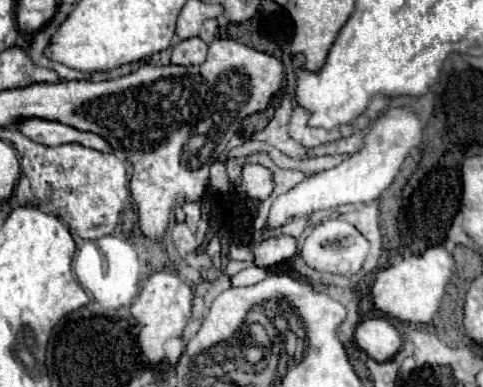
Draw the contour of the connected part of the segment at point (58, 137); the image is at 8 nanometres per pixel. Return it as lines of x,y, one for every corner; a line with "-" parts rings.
32,117
30,121
22,121
22,125
16,125
16,129
30,137
32,141
38,141
40,145
64,145
64,143
80,143
90,149
98,149
102,153
110,151
110,145
96,133
78,131
70,125
62,125
58,121
42,121
38,117

